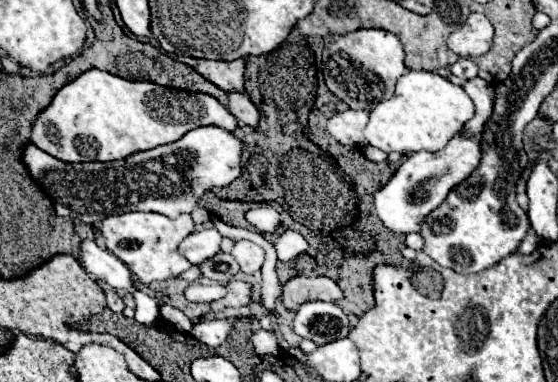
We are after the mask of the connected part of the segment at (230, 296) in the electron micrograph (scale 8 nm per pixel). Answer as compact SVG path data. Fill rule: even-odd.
M230 281L226 285L226 289L228 289L226 297L209 304L212 312L219 313L229 307L239 308L252 303L252 285L250 283L246 283L246 281Z

